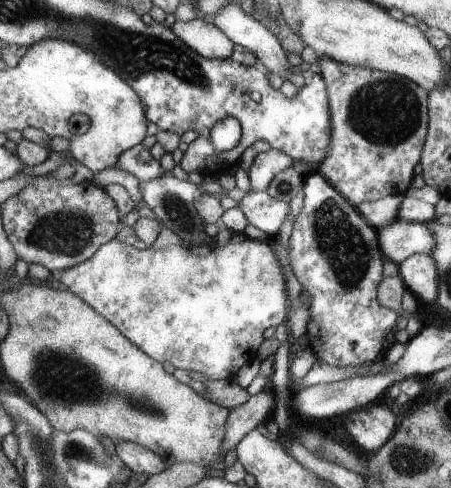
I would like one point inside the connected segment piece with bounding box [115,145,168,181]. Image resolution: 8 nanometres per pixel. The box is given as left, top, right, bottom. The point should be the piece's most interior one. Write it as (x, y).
(138, 160)

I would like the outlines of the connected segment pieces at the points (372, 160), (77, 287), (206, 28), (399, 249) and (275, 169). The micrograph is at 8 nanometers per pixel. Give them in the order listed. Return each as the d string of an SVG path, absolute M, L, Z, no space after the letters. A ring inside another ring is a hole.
M327 57L319 58L320 74L327 84L331 108L331 146L318 164L317 172L326 177L350 203L377 201L388 195L405 195L410 188L414 166L421 162L422 146L425 146L426 124L429 124L429 106L426 106L425 88L406 77L348 66Z
M114 238L88 260L61 271L59 281L154 360L206 375L212 381L226 380L256 358L264 342L264 330L280 326L291 310L284 270L268 241L246 238L222 247L214 243L196 246L181 242L155 251L152 247L139 250Z
M197 17L191 21L176 21L172 30L200 56L207 59L232 58L233 43L216 25L207 23Z
M398 218L378 227L380 247L387 260L400 264L414 253L428 253L435 247L435 238L425 223L406 223Z
M276 149L258 153L247 172L251 180L250 190L266 191L278 172L292 166L292 159L285 152Z

